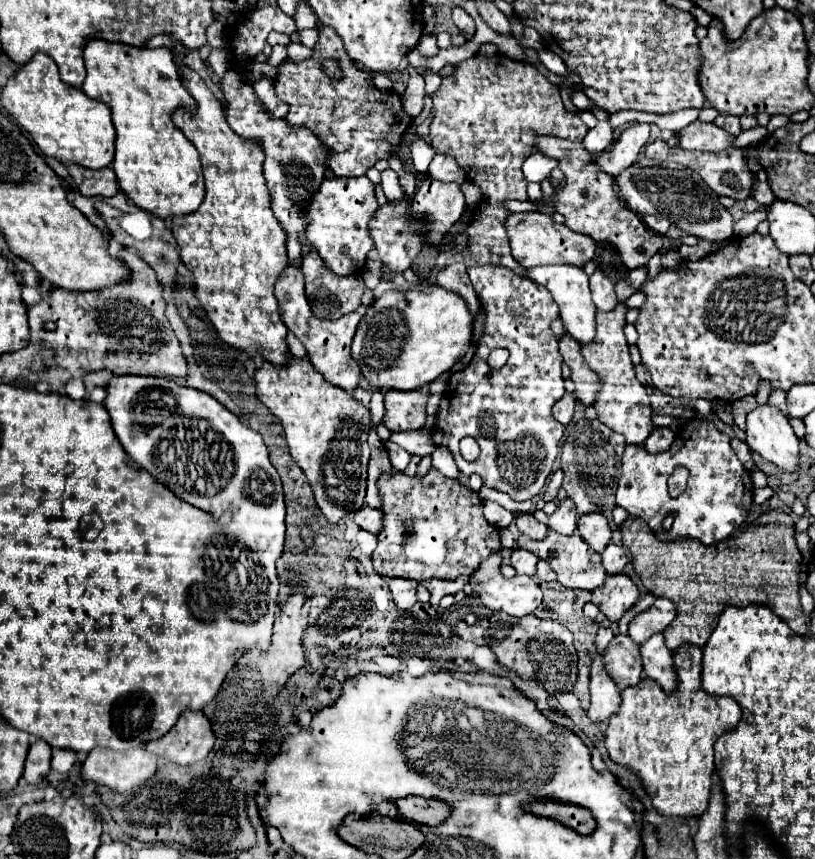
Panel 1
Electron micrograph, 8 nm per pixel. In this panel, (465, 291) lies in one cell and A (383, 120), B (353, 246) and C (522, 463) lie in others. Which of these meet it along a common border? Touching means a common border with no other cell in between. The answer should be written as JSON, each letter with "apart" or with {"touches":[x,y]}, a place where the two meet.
{"A":"apart","B":"apart","C":{"touches":[472,286]}}

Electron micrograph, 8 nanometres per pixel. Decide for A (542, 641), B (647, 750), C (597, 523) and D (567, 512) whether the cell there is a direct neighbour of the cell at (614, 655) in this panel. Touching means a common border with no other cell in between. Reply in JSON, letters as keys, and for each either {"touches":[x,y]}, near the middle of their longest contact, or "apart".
{"A":"apart","B":{"touches":[632,686]},"C":"apart","D":"apart"}

